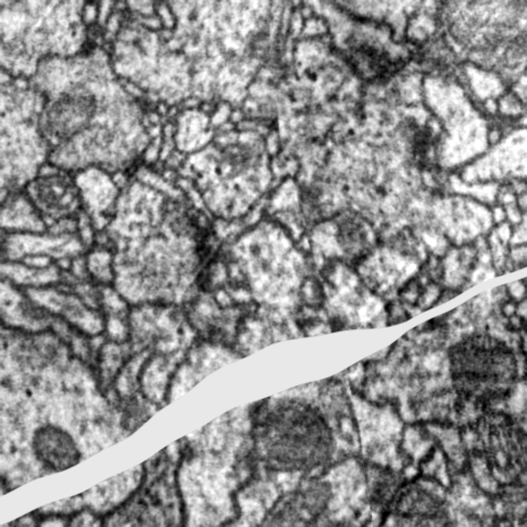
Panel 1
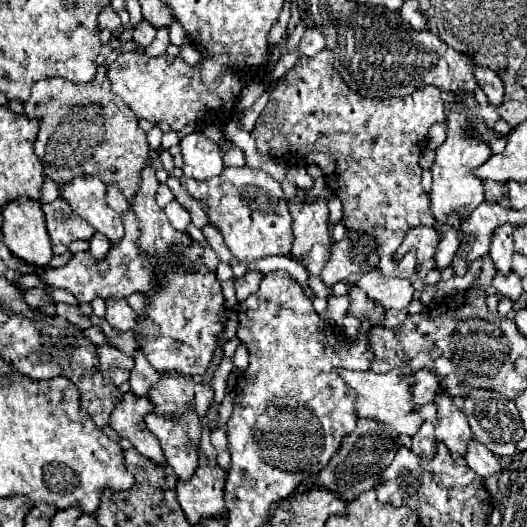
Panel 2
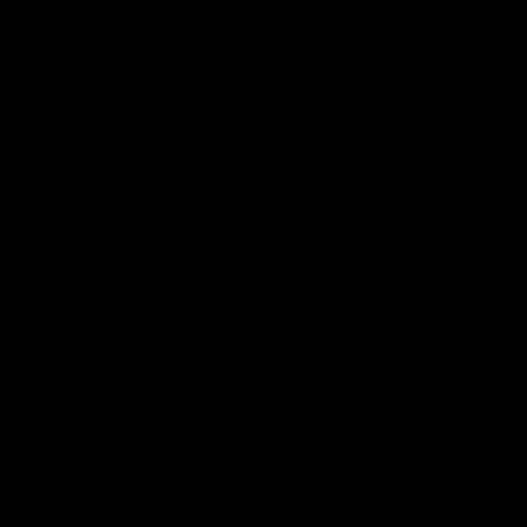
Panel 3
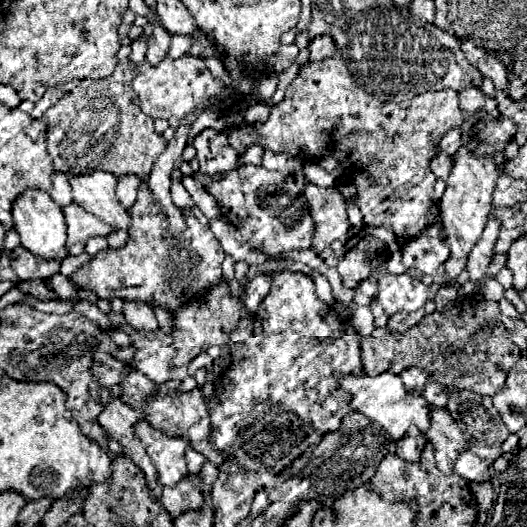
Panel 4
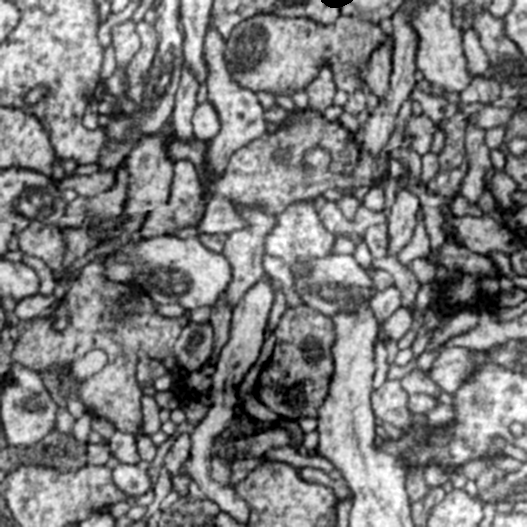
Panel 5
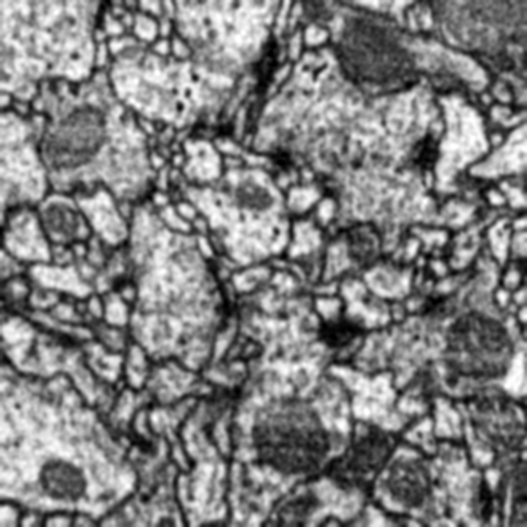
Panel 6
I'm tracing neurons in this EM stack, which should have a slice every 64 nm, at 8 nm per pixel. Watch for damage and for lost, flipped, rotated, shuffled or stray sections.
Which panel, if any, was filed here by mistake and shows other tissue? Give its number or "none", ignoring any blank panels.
5

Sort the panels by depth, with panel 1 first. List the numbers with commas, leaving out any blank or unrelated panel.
1, 6, 2, 4

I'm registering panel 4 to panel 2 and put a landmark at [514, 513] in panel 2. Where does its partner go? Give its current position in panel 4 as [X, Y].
[499, 514]

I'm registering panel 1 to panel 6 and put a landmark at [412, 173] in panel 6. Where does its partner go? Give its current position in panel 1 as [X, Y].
[406, 171]

